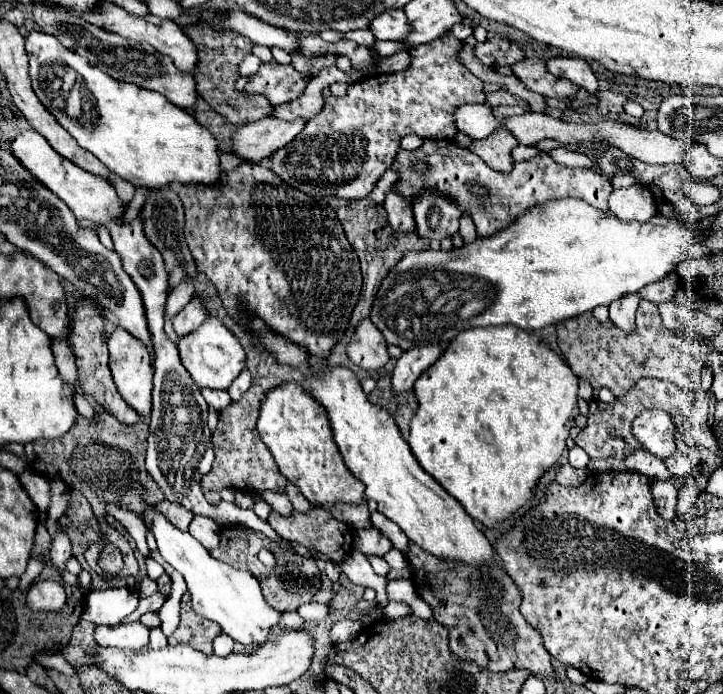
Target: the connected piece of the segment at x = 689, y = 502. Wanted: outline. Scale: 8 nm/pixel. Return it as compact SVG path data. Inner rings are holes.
M681 487L677 491L677 515L687 513L695 505L697 495L699 495L697 487Z

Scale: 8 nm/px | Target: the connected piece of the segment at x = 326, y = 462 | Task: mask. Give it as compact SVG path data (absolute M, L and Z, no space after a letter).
M281 383L279 387L267 391L259 419L257 431L261 441L269 447L281 475L299 487L309 503L315 507L329 509L335 503L353 503L363 501L363 481L359 481L343 463L339 449L333 441L327 413L323 407L297 383Z

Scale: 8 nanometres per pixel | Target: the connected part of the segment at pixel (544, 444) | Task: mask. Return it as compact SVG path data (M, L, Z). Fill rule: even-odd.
M485 327L485 329L467 329L457 335L453 343L443 353L443 359L439 359L431 369L427 369L417 381L415 381L415 395L419 399L419 409L415 417L411 419L411 435L409 435L409 447L419 461L419 465L437 479L437 483L451 495L455 497L467 515L471 515L475 521L483 523L487 529L493 529L497 523L505 521L511 517L519 507L527 505L537 489L539 479L549 471L561 457L565 449L565 441L569 437L569 431L573 427L573 419L579 415L577 409L577 375L571 371L569 365L565 365L557 353L547 349L545 343L537 341L533 333L527 333L517 327Z

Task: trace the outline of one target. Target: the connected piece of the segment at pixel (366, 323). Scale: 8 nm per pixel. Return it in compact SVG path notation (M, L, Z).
M369 317L359 321L355 327L355 333L347 345L347 355L357 367L367 371L377 371L387 365L387 343L383 339L383 333L377 331Z

